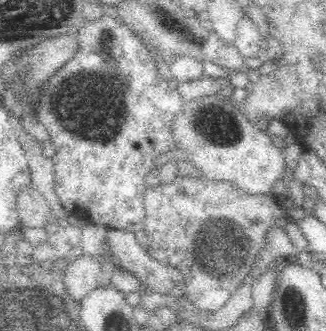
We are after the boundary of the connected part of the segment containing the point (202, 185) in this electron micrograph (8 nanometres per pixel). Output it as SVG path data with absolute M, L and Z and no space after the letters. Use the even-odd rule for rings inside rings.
M181 174L170 184L149 187L145 206L148 254L183 270L191 302L199 310L219 310L261 250L265 230L291 222L289 210L275 195L250 196L225 182L201 182Z

